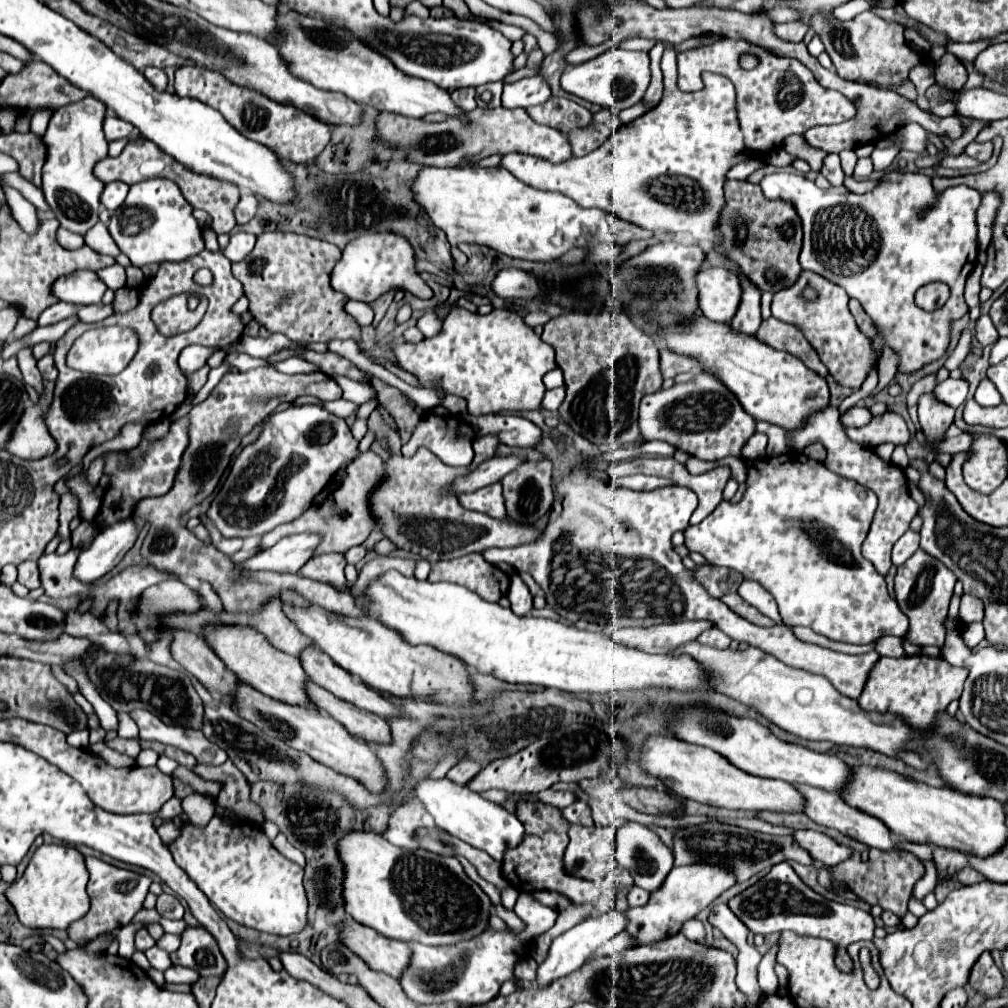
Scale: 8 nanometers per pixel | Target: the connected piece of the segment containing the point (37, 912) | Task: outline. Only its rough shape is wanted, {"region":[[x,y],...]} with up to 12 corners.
{"region":[[43,844],[5,890],[27,928],[89,910],[83,856]]}

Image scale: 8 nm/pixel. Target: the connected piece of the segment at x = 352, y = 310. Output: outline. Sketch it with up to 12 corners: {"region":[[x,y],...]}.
{"region":[[349,300],[347,310],[359,326],[373,322],[373,310],[365,302]]}

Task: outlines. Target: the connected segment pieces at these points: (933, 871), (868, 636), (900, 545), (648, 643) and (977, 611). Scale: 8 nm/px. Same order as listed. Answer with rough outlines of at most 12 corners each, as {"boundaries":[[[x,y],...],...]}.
{"boundaries":[[[925,862],[927,872],[915,884],[913,898],[921,902],[937,886],[937,868]],[[749,460],[685,546],[849,644],[907,616],[861,556],[875,492]],[[907,530],[893,546],[893,564],[901,566],[919,548],[919,534]],[[685,620],[617,628],[615,640],[643,652],[671,652],[713,626]],[[975,596],[961,598],[959,618],[963,622],[981,622],[984,604]]]}

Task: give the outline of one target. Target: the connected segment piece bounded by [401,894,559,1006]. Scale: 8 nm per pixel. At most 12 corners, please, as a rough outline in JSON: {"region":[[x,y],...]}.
{"region":[[519,894],[519,938],[493,932],[455,946],[411,942],[401,976],[417,1004],[479,1006],[559,912]]}

